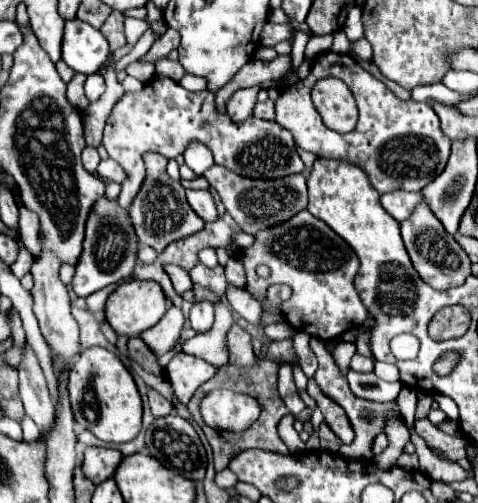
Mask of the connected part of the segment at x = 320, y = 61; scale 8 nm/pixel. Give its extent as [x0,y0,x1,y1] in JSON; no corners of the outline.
[275,54,451,194]

